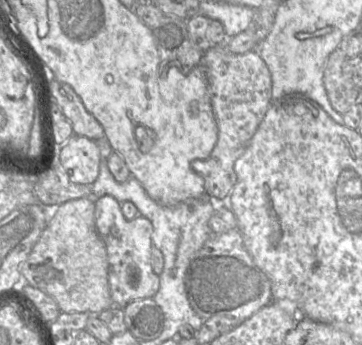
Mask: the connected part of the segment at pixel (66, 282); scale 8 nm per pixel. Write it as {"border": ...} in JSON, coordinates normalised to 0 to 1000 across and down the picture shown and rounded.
{"border":[[[254,568],[166,591],[77,748],[55,765],[72,817],[144,861],[169,904],[273,910],[315,887],[298,820],[296,730],[265,667],[260,612]]]}

